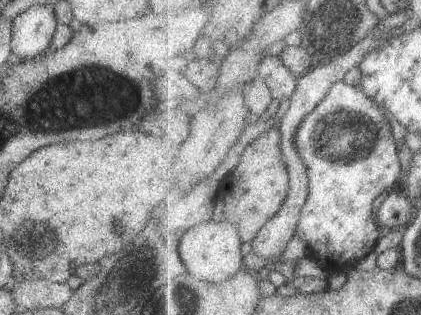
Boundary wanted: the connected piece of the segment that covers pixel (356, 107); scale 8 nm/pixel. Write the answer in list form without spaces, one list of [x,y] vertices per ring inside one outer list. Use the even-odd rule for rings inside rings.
[[[341,81],[333,87],[328,97],[302,122],[296,134],[296,143],[300,155],[304,157],[304,161],[306,161],[307,166],[310,167],[309,174],[311,177],[310,197],[304,206],[297,233],[309,246],[308,251],[314,260],[317,260],[324,269],[326,269],[328,276],[331,277],[334,273],[346,273],[349,268],[355,269],[356,265],[364,259],[364,256],[370,255],[370,253],[376,249],[376,245],[378,245],[378,241],[380,241],[382,237],[382,231],[380,230],[383,226],[379,221],[379,209],[391,191],[400,188],[402,185],[404,165],[402,165],[402,159],[400,159],[400,153],[398,153],[398,145],[396,145],[394,131],[392,131],[392,123],[390,123],[390,119],[386,118],[380,105],[378,107],[377,101],[366,93],[366,90],[362,87],[354,87],[346,81]]]

